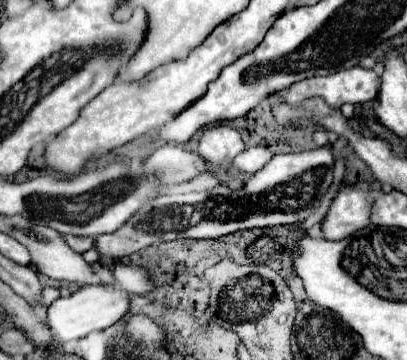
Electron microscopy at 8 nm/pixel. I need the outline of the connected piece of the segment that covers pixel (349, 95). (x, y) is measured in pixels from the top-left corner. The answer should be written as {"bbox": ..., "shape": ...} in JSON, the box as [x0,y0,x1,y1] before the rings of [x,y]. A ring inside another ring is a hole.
{"bbox":[284,66,378,108],"shape":[[[354,66],[334,76],[308,78],[292,84],[284,92],[284,102],[294,106],[312,96],[322,96],[332,108],[340,108],[342,104],[364,104],[378,96],[378,74]]]}

